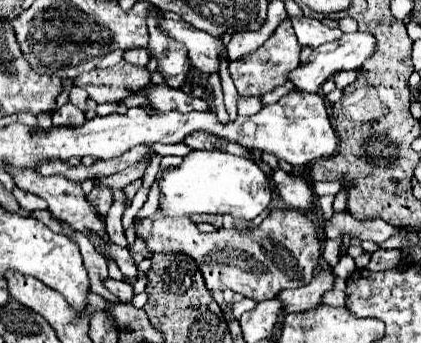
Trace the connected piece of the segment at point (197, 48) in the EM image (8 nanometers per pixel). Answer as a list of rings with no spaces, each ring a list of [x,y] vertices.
[[[160,19],[160,29],[168,37],[174,37],[176,41],[182,41],[186,45],[192,67],[196,67],[200,73],[212,75],[220,71],[220,57],[224,55],[224,47],[220,39],[202,33],[192,25],[186,25],[186,21]]]

